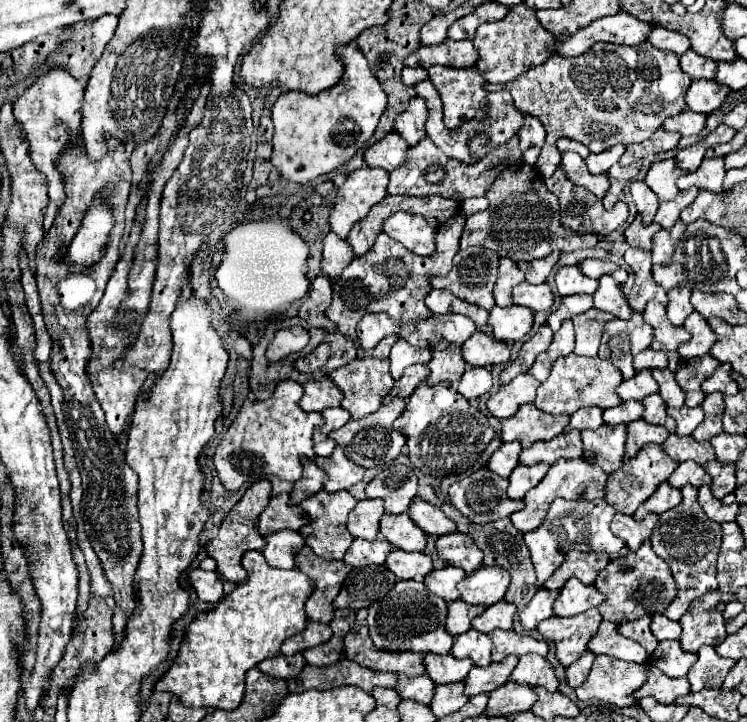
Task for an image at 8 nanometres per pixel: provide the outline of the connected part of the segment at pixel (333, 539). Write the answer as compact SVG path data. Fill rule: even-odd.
M320 490L314 496L300 502L300 508L308 518L308 524L304 524L298 532L304 536L306 544L324 560L342 560L348 546L354 542L354 536L346 530L346 520L354 506L356 506L356 500L348 494L348 490L340 490L334 494Z

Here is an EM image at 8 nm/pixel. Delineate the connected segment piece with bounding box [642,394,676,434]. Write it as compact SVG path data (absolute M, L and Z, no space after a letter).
M652 394L652 396L648 396L644 402L644 420L648 422L648 424L658 424L658 426L664 426L670 434L674 434L674 430L676 430L676 422L672 420L672 418L668 418L666 416L666 404L664 404L664 400L660 398L660 394Z

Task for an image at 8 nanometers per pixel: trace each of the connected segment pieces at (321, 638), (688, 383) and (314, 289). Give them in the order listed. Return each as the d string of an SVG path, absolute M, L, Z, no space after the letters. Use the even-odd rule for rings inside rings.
M308 622L306 628L302 632L298 632L296 636L290 636L288 640L282 642L280 652L290 656L296 652L304 652L306 648L318 646L322 642L326 642L330 638L330 626L328 624L320 624L320 622Z
M710 354L700 356L700 358L688 358L688 360L680 360L678 368L676 368L676 380L680 384L680 388L686 392L686 406L694 408L700 406L704 402L704 392L700 388L700 384L712 376L712 372L720 366L720 362L716 358L712 358Z
M316 276L310 284L310 292L304 298L298 316L302 320L308 320L310 326L316 328L326 328L328 332L334 332L336 326L328 324L328 320L324 320L324 308L328 306L328 300L332 300L332 282L326 276Z

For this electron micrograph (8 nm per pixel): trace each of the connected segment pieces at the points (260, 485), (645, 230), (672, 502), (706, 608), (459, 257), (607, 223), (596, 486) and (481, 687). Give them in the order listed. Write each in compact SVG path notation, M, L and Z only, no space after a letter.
M260 480L260 482L252 484L252 486L244 492L242 500L240 500L240 502L228 512L228 516L224 518L224 522L222 522L222 526L220 526L220 530L218 530L218 536L216 536L212 542L206 544L208 556L216 560L216 572L218 572L224 580L228 580L228 582L236 582L236 584L238 584L238 582L244 582L244 580L246 580L246 572L244 572L244 568L242 568L242 564L240 564L242 554L248 552L248 550L260 550L260 548L266 544L266 540L260 536L260 532L258 532L258 528L256 528L256 516L268 506L270 488L272 488L272 486L270 486L268 480Z
M640 216L634 218L634 222L626 228L624 236L626 236L626 242L634 248L642 248L642 250L650 250L652 248L652 236L660 230L660 224L652 222L650 226L644 226Z
M668 482L660 484L660 488L654 492L654 496L650 496L634 514L636 520L644 520L648 514L662 514L670 508L676 508L680 504L682 496L680 490L668 486Z
M720 590L700 596L700 600L692 602L692 608L680 618L682 626L682 650L696 654L702 646L718 646L724 642L728 636L724 630L724 620L722 614L714 610L716 602L726 600L728 596L722 594Z
M472 246L460 250L454 256L454 264L448 276L432 280L434 288L450 290L454 296L468 300L484 310L494 306L492 288L498 276L498 256L492 250Z
M558 168L550 178L546 178L544 184L550 192L554 192L560 198L560 216L562 216L562 224L566 228L572 228L576 232L594 232L594 234L606 236L606 234L614 232L620 224L624 224L628 220L628 206L624 202L618 202L612 210L604 210L602 202L596 196L592 196L588 190L572 184L564 176L562 168Z
M584 458L558 460L556 464L550 466L548 474L540 480L540 484L526 492L526 496L524 496L524 504L526 504L526 506L524 506L522 510L514 512L514 514L510 516L510 520L512 520L514 528L520 530L522 534L532 532L532 530L536 530L536 528L544 522L552 500L556 500L556 498L560 498L560 496L564 496L566 500L580 500L582 496L584 496L584 498L604 498L606 478L608 478L608 476L606 476L604 472L600 472L600 468L596 468L594 464L588 464Z
M508 656L504 658L502 662L492 662L490 666L486 668L478 668L474 666L466 680L464 680L464 694L466 696L476 696L476 694L488 694L492 692L494 688L502 686L508 682L510 678L510 672L512 668L518 664L518 658L516 656Z

